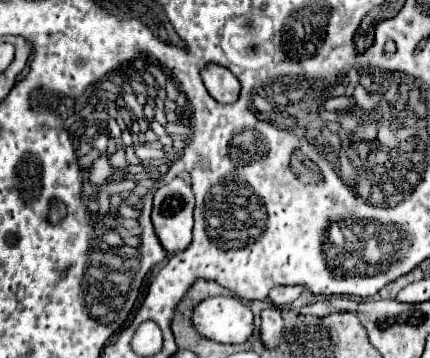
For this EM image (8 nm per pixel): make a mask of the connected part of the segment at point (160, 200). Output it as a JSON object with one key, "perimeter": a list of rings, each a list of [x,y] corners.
{"perimeter":[[[174,178],[154,194],[152,224],[166,254],[176,254],[188,248],[194,224],[192,210],[194,194],[190,184],[186,184],[182,178]]]}

